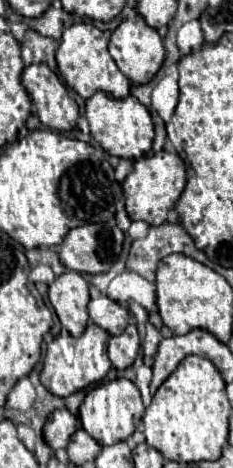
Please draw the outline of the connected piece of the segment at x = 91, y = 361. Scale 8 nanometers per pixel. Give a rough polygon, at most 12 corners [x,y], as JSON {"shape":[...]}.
{"shape":[[94,323],[82,337],[54,337],[42,385],[70,397],[112,367],[110,335]]}

